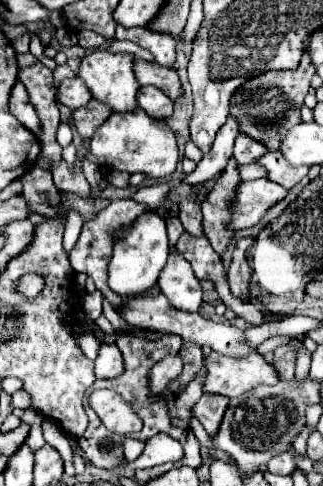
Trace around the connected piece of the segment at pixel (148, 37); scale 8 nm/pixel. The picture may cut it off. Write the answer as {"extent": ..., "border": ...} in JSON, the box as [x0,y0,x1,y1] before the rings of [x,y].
{"extent":[115,24,175,68],"border":[[[117,24],[115,38],[117,40],[131,40],[131,42],[147,48],[155,56],[157,64],[173,68],[175,40],[169,34],[161,34],[161,32],[147,30],[147,28],[125,28],[125,26]]]}

